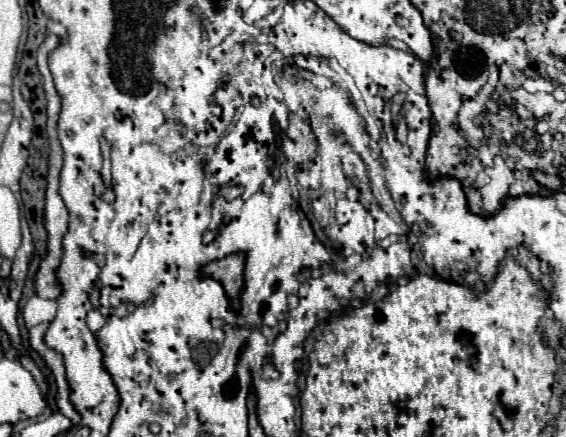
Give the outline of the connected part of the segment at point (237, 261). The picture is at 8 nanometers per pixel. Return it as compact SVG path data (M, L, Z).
M236 252L222 260L208 262L200 268L202 276L212 276L224 286L224 292L230 300L230 308L240 308L240 290L244 288L244 254Z

